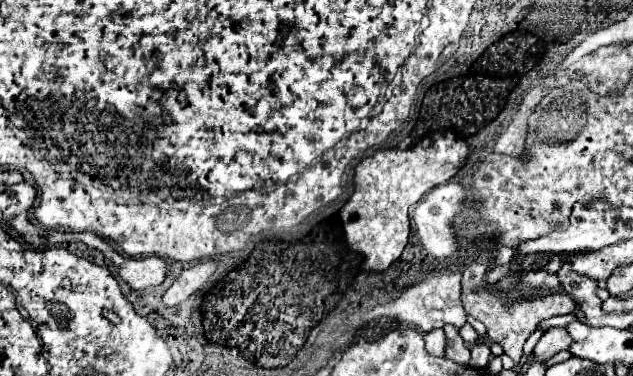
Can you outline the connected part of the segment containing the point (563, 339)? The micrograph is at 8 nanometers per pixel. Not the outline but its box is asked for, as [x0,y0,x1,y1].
[534,328,572,360]

